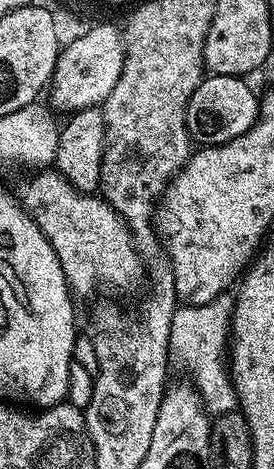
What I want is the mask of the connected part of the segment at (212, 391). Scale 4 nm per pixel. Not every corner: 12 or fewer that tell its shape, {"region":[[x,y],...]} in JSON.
{"region":[[234,296],[173,312],[169,350],[213,417],[239,407]]}

